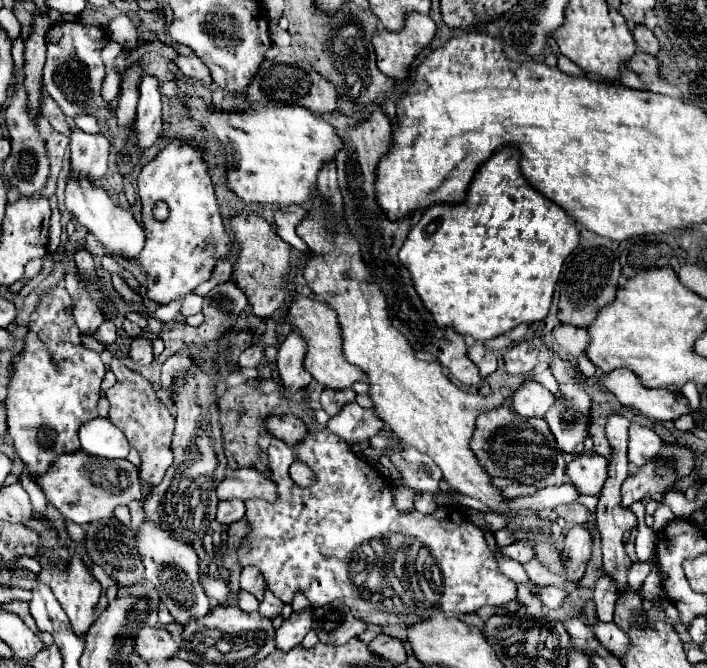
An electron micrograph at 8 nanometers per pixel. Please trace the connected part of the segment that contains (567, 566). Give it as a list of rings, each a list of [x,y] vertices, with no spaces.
[[[574,526],[564,538],[564,572],[568,582],[580,582],[590,560],[592,552],[592,536],[586,526]]]

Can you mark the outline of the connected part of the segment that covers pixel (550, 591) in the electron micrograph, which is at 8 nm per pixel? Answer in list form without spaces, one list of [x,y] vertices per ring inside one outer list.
[[[554,586],[540,588],[540,600],[548,608],[560,608],[566,598],[568,598],[568,592],[566,590],[560,590],[560,588],[554,588]]]

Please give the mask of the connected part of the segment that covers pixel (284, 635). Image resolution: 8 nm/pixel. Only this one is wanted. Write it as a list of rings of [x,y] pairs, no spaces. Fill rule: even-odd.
[[[306,608],[304,612],[294,612],[288,620],[284,620],[284,624],[276,630],[274,636],[278,650],[288,652],[302,642],[302,638],[312,626],[312,610],[314,608]]]

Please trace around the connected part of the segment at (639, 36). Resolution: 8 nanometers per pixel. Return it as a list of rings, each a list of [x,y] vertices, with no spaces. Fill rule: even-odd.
[[[636,24],[632,34],[634,34],[634,40],[642,52],[652,54],[652,56],[658,54],[658,40],[650,28],[646,28],[644,24]]]

